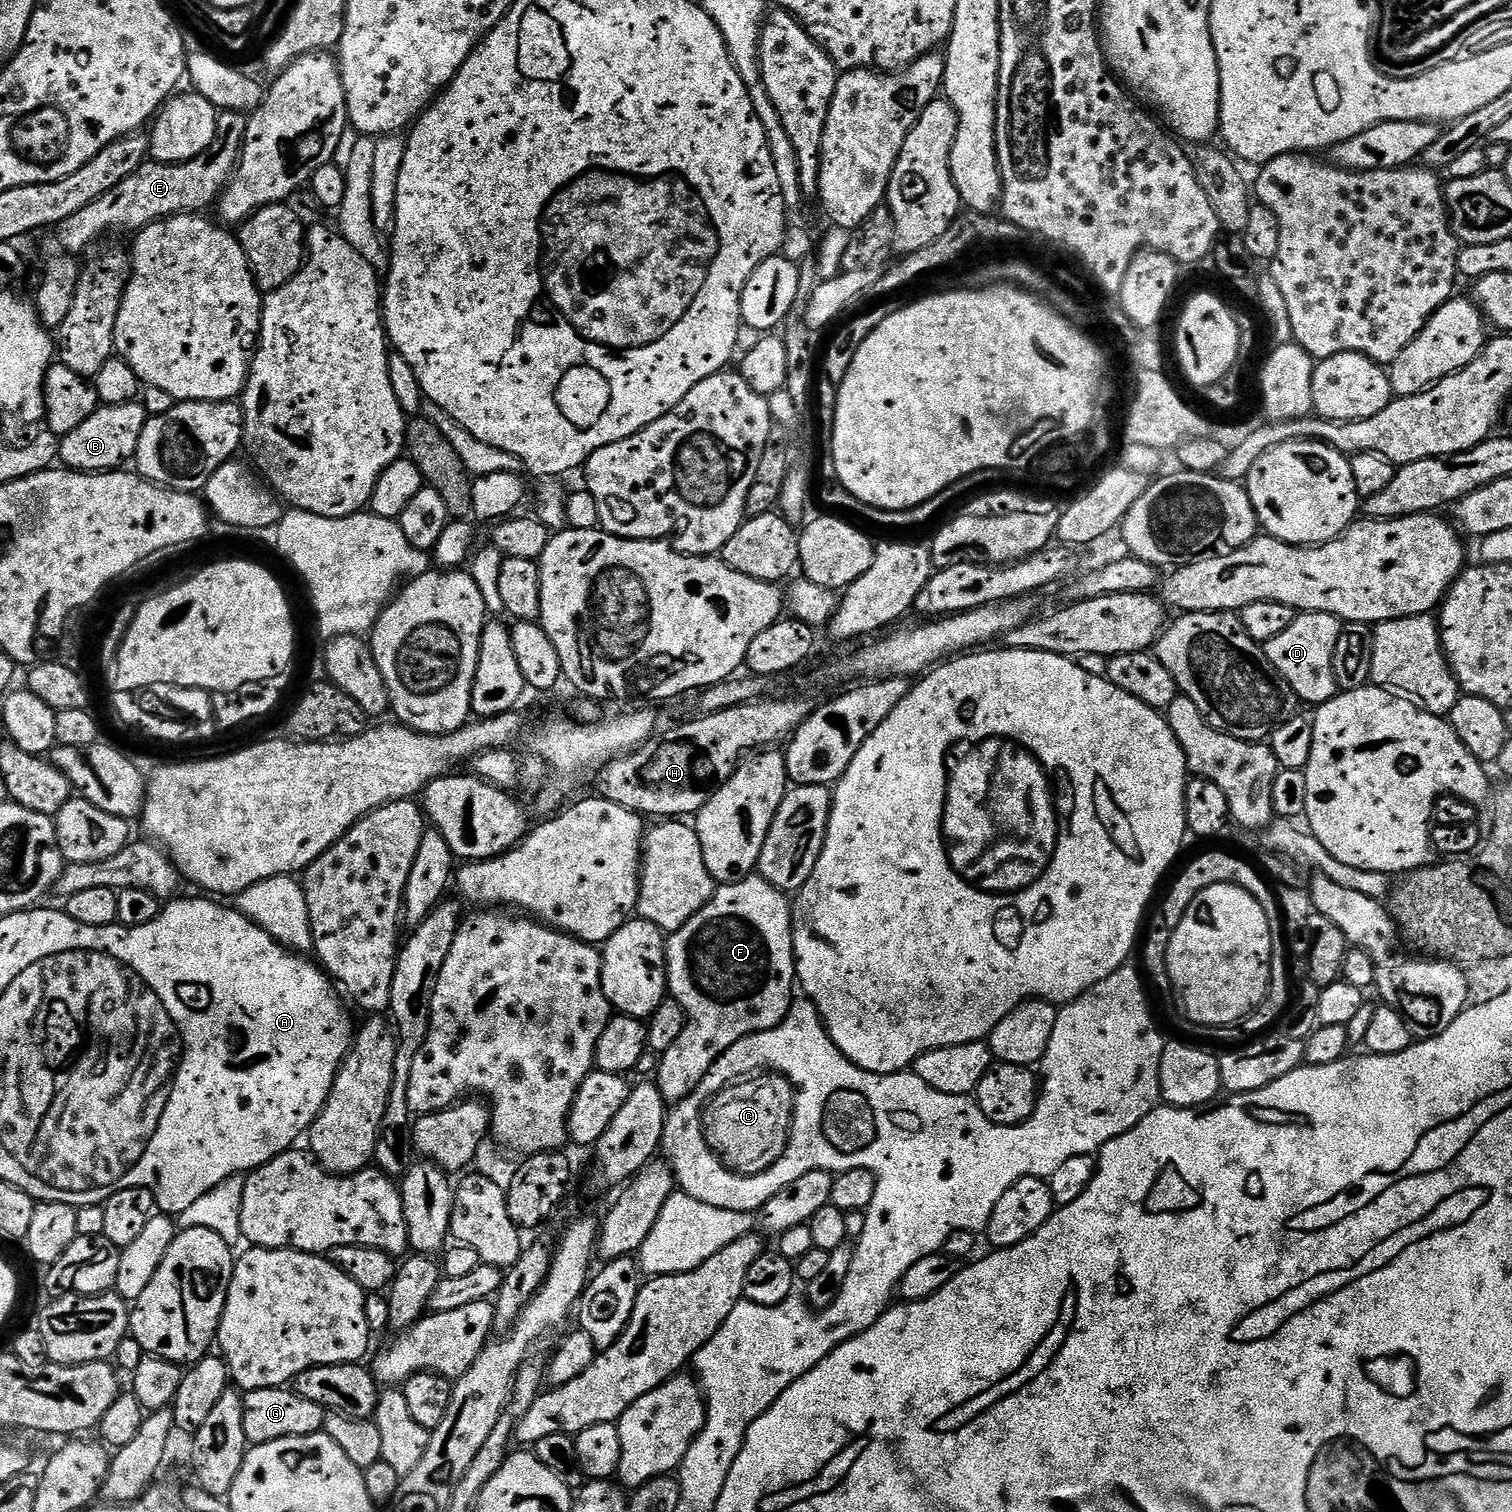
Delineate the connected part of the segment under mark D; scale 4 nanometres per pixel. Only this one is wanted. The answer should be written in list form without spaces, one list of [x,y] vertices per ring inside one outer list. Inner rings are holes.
[[[1301,612],[1274,638],[1263,645],[1266,658],[1278,670],[1278,674],[1294,690],[1297,701],[1304,700],[1311,706],[1330,702],[1338,695],[1334,678],[1334,646],[1338,646],[1338,634],[1342,621],[1328,612]]]

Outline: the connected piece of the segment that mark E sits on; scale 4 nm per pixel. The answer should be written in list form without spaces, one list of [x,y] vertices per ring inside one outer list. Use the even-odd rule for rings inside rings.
[[[220,112],[216,117],[216,137],[214,142],[198,158],[187,160],[185,164],[157,164],[155,162],[145,162],[141,168],[134,170],[126,182],[118,182],[110,194],[102,194],[98,202],[90,202],[90,206],[85,206],[83,210],[78,210],[74,218],[66,218],[66,222],[58,225],[60,232],[59,247],[69,254],[79,254],[91,246],[95,240],[103,238],[107,232],[129,232],[135,233],[141,228],[150,226],[159,220],[165,220],[167,216],[183,216],[185,214],[200,214],[217,203],[220,193],[228,186],[228,181],[232,178],[232,173],[236,170],[236,165],[240,162],[240,150],[244,147],[244,135],[248,129],[248,116],[243,112]]]

